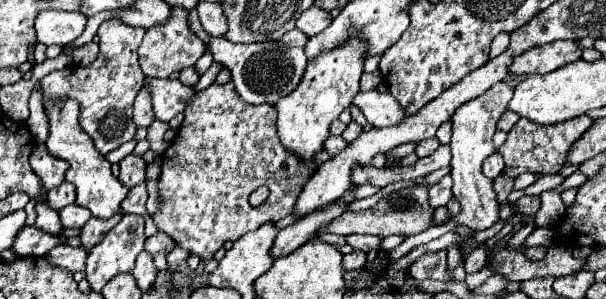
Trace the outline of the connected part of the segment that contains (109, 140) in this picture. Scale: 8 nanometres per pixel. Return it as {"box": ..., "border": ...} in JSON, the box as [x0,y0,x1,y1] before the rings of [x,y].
{"box":[41,18,143,154],"border":[[[117,18],[105,20],[97,30],[101,50],[91,66],[67,66],[63,70],[49,72],[45,78],[41,78],[43,102],[61,102],[67,98],[79,102],[79,126],[91,136],[97,150],[101,150],[103,154],[109,154],[111,150],[119,148],[135,136],[131,108],[135,96],[143,88],[143,72],[137,56],[137,48],[143,40],[143,34],[143,28],[127,26]]]}

